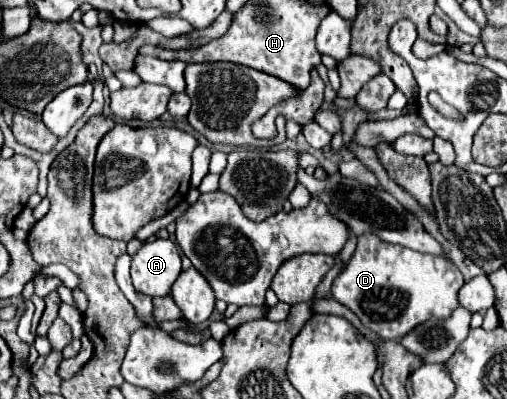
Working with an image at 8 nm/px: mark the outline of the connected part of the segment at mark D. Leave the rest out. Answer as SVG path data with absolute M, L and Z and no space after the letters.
M364 233L362 237L358 237L358 247L356 247L354 255L350 257L348 265L334 279L332 295L342 305L346 305L350 311L354 311L358 315L358 319L362 321L362 325L368 327L370 331L374 331L378 337L400 339L400 337L408 335L414 327L418 327L430 319L440 319L440 321L448 319L452 315L452 311L458 307L456 297L458 297L458 289L462 285L464 285L462 273L458 271L458 267L452 261L448 261L444 257L418 253L418 251L412 251L402 245L386 243L374 233Z

